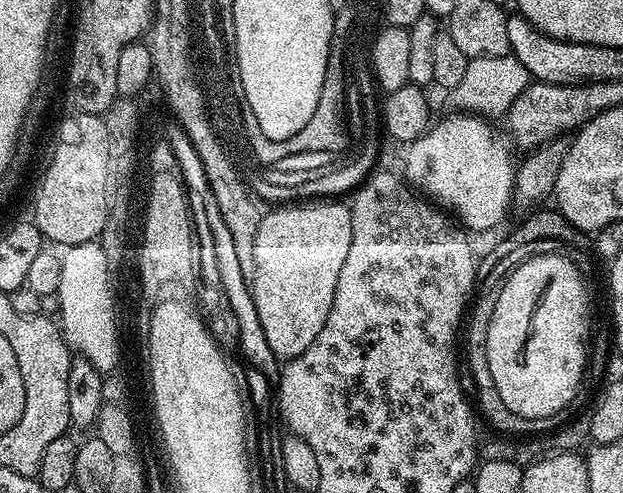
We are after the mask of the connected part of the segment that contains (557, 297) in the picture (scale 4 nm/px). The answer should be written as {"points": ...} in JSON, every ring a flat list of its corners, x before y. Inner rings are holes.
{"points":[[544,253,541,257,529,256,516,268,506,279,502,287,502,295,498,295,498,303,494,303,494,315,490,319,490,327,486,335,486,359,490,363,490,375,494,379,494,387,498,387,498,395,502,395,502,403,514,415,524,417,527,421,533,421,535,417,540,417,540,413,552,413,556,411,563,414,568,404,576,397,576,392,580,389,580,380,586,377,586,362,589,359,590,344,590,314,588,315,588,289,584,286,584,277,576,270,576,265,572,261,567,261,564,257,559,257,556,253]]}

